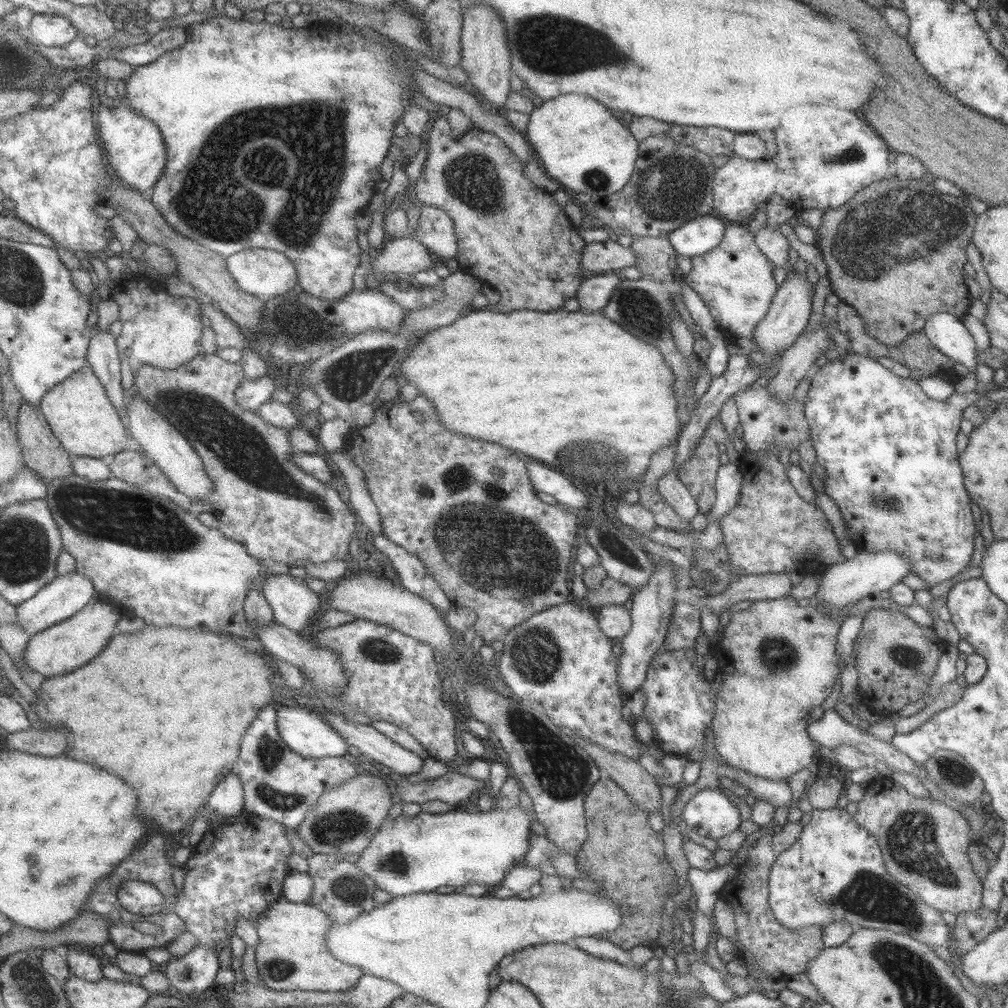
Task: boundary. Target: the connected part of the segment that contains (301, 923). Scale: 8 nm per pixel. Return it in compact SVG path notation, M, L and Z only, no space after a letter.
M284 896L258 920L260 936L256 946L258 975L266 987L275 990L337 992L355 987L363 969L341 962L326 943L326 934L333 926L327 913L311 904L293 903Z

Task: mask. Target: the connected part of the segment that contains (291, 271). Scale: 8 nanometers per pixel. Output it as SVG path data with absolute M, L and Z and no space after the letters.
M253 248L238 252L228 259L228 267L239 287L255 297L267 300L285 296L300 284L300 277L294 262L282 252L269 248Z

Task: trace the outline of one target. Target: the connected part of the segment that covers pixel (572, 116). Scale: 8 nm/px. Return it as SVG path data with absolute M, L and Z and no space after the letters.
M565 94L534 107L525 132L539 155L543 170L564 190L590 196L594 204L621 191L633 173L638 158L635 137L613 116L613 112L589 96Z

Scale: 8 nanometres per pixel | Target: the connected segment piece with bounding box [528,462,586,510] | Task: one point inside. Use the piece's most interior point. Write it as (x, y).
(544, 479)

